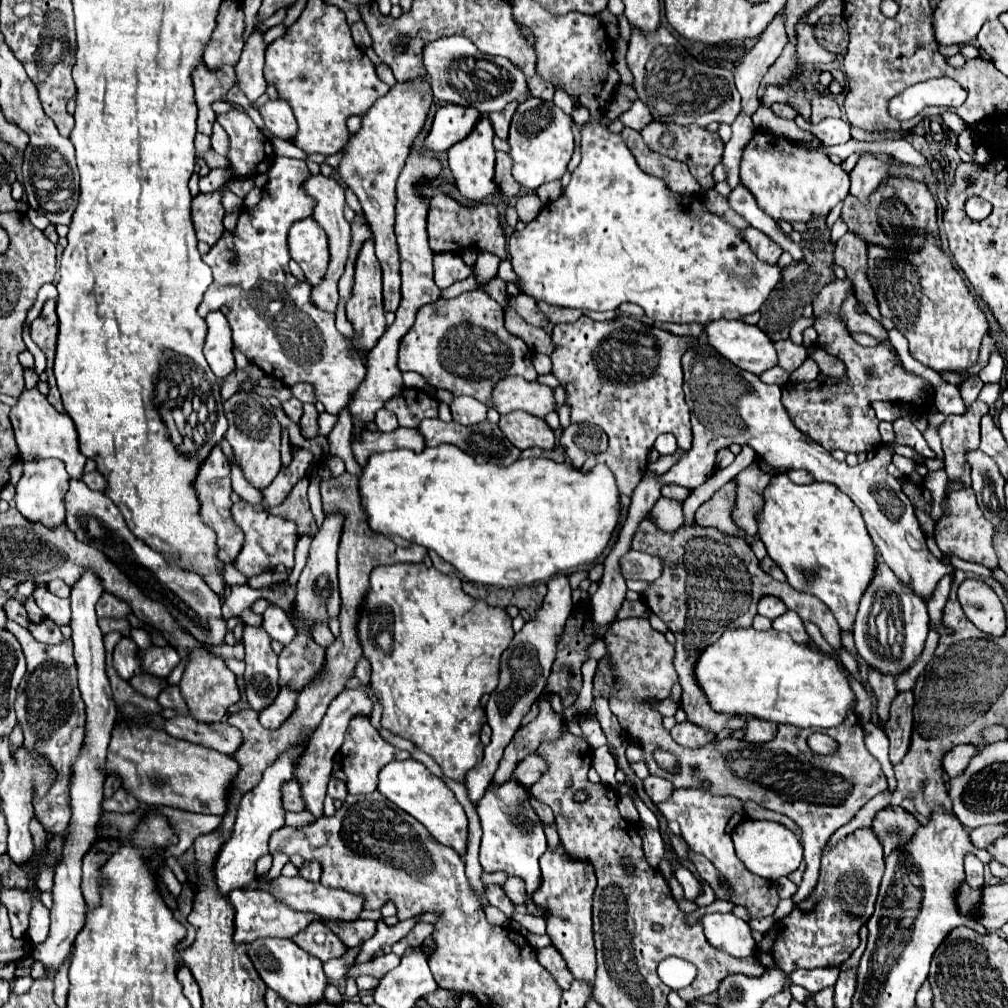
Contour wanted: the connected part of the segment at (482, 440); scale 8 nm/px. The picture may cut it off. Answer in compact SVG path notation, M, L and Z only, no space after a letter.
M424 419L418 427L416 427L418 433L422 433L424 437L424 443L426 447L436 447L436 445L442 445L442 443L452 443L452 445L458 445L462 451L466 451L468 455L472 455L478 463L498 463L498 465L510 465L514 463L516 459L520 459L520 449L516 449L506 437L504 433L500 433L500 427L490 423L490 421L482 421L478 425L472 425L472 427L466 427L466 425L460 425L456 421L442 421L442 419Z

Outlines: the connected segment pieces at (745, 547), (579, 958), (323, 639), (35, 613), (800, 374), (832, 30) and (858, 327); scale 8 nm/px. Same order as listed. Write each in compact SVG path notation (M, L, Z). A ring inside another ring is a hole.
M646 515L634 535L632 549L658 555L662 559L662 577L652 581L652 585L642 593L642 599L648 609L656 613L676 635L674 667L682 685L680 707L684 709L690 723L710 733L720 733L726 727L728 719L720 713L712 713L708 701L704 701L704 693L696 689L696 681L692 681L692 665L696 663L696 657L700 657L700 653L712 641L720 639L724 631L752 627L756 603L762 595L776 595L786 603L788 609L796 611L802 619L816 623L822 631L822 637L834 647L836 661L840 661L840 651L844 649L842 633L832 611L810 593L792 589L788 583L780 583L770 573L764 573L752 547L744 539L696 525L682 527L676 533L664 533L650 521L650 515Z
M562 847L558 851L546 851L544 857L540 857L540 869L542 869L542 883L532 893L532 899L536 901L536 907L542 909L542 915L546 919L546 933L552 939L552 945L560 951L564 957L570 973L578 981L586 981L593 987L596 973L596 949L592 939L592 893L596 887L596 877L592 873L592 867L588 863L572 861L564 855Z
M316 625L316 629L314 629L314 641L316 641L320 647L328 649L328 647L332 645L332 641L336 641L336 637L334 637L332 631L328 629L328 625Z
M32 595L24 599L24 607L26 607L26 613L28 613L28 619L30 619L30 623L40 623L40 621L44 619L44 613L42 613L42 609L36 605L36 601L34 601L34 597L32 597Z
M808 357L808 359L796 369L796 373L790 375L789 382L791 384L808 383L814 381L818 375L820 375L820 367L818 367L818 363L816 363L814 359Z
M828 15L822 17L816 25L814 25L814 35L816 41L830 53L838 55L842 51L846 51L848 45L848 27L842 15Z
M850 295L844 303L842 303L842 317L848 321L850 331L854 333L868 333L872 337L876 337L878 341L886 341L888 339L888 329L884 329L884 325L876 319L872 319L868 313L858 309L858 301L854 295Z

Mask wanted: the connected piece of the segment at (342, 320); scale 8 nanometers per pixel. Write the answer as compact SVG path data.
M341 299L336 311L336 328L346 337L355 336L355 331L346 318L345 303Z

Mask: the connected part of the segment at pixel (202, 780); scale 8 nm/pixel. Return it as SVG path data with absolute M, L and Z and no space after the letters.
M120 723L112 731L106 755L106 775L116 773L126 793L148 805L168 805L194 813L226 813L226 793L238 773L238 763L204 745L174 739L150 725Z

